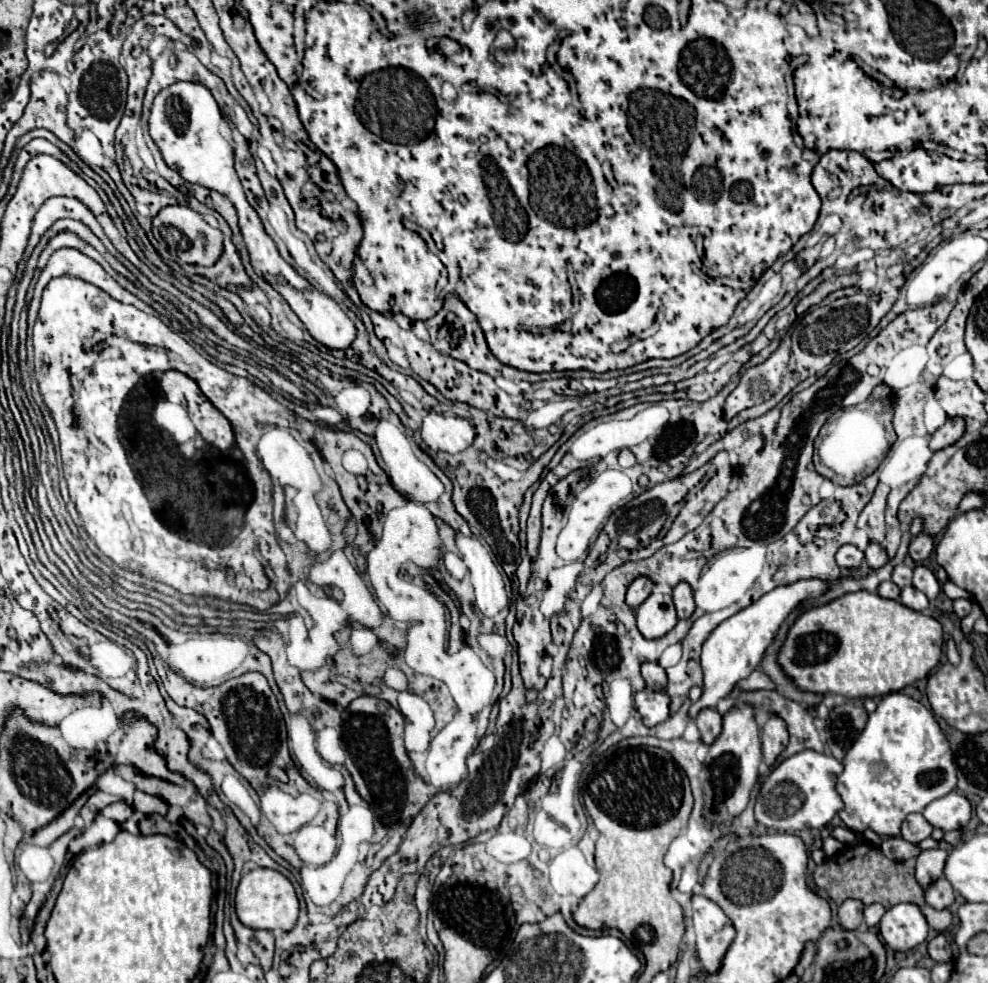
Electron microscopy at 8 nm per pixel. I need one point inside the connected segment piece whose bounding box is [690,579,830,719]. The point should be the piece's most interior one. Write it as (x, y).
(736, 647)

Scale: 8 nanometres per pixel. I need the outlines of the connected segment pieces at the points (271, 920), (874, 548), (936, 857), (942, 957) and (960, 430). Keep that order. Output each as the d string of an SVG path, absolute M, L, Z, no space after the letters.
M252 869L246 873L238 885L236 891L236 913L238 919L250 927L250 929L280 929L280 931L290 931L296 925L298 913L300 913L300 903L294 891L294 885L284 877L282 873L274 869Z
M868 543L868 549L866 549L866 563L868 563L868 567L870 569L880 569L886 561L888 561L886 551L878 543Z
M942 847L926 849L916 857L916 879L922 887L926 887L928 883L942 877L946 857L948 857L948 853Z
M936 935L932 941L928 941L928 955L930 955L936 963L952 961L952 949L950 949L950 945L948 945L946 935Z
M960 417L948 419L936 433L932 433L932 437L930 437L930 449L932 451L944 449L944 447L956 443L962 435L964 435L964 419L960 419Z

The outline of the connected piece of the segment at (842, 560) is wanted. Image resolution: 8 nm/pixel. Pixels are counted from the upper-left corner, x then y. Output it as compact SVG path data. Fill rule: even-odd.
M842 545L836 553L836 563L842 569L856 569L864 561L864 553L854 545Z

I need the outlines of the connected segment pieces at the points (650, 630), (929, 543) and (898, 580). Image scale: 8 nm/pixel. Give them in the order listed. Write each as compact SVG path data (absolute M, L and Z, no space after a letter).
M654 591L638 609L636 609L638 629L646 639L660 639L672 631L678 623L676 609L670 595Z
M918 533L912 541L910 541L910 547L908 547L908 555L920 563L924 561L926 557L930 557L930 553L934 551L934 537L928 535L928 533Z
M900 563L900 565L896 565L894 567L894 573L892 573L892 581L898 585L898 587L906 587L906 585L910 585L912 583L913 569L910 565L904 565L904 563Z

